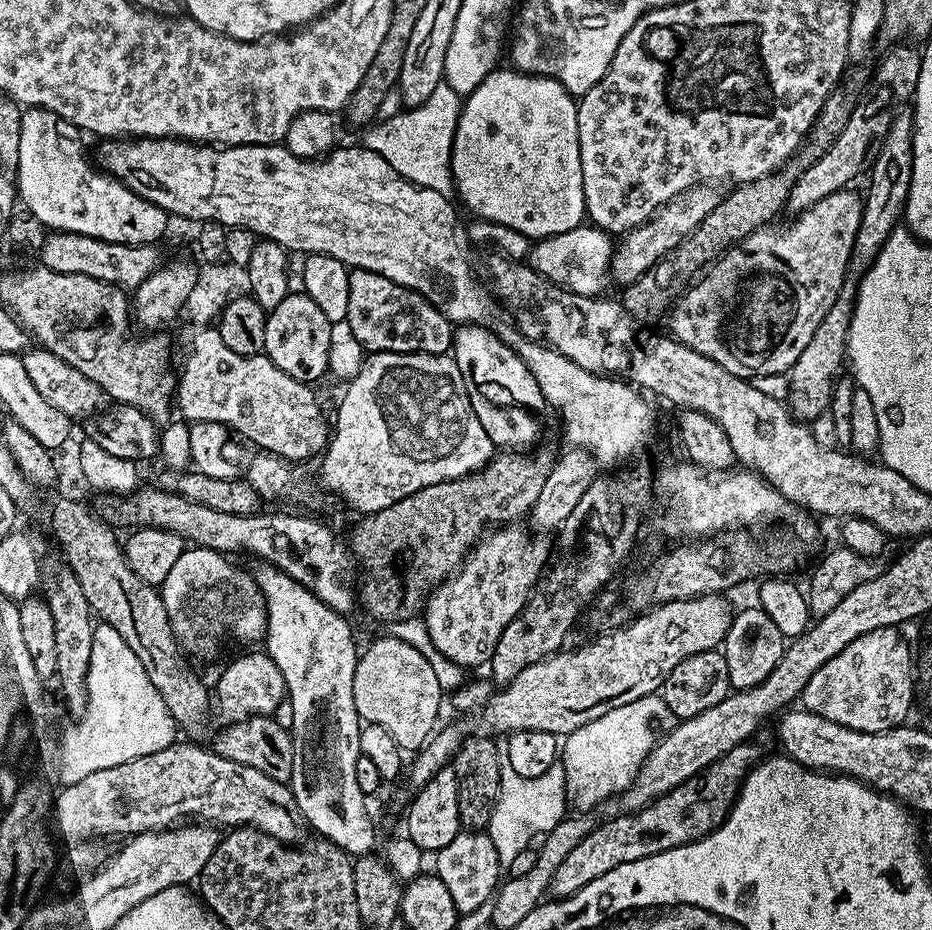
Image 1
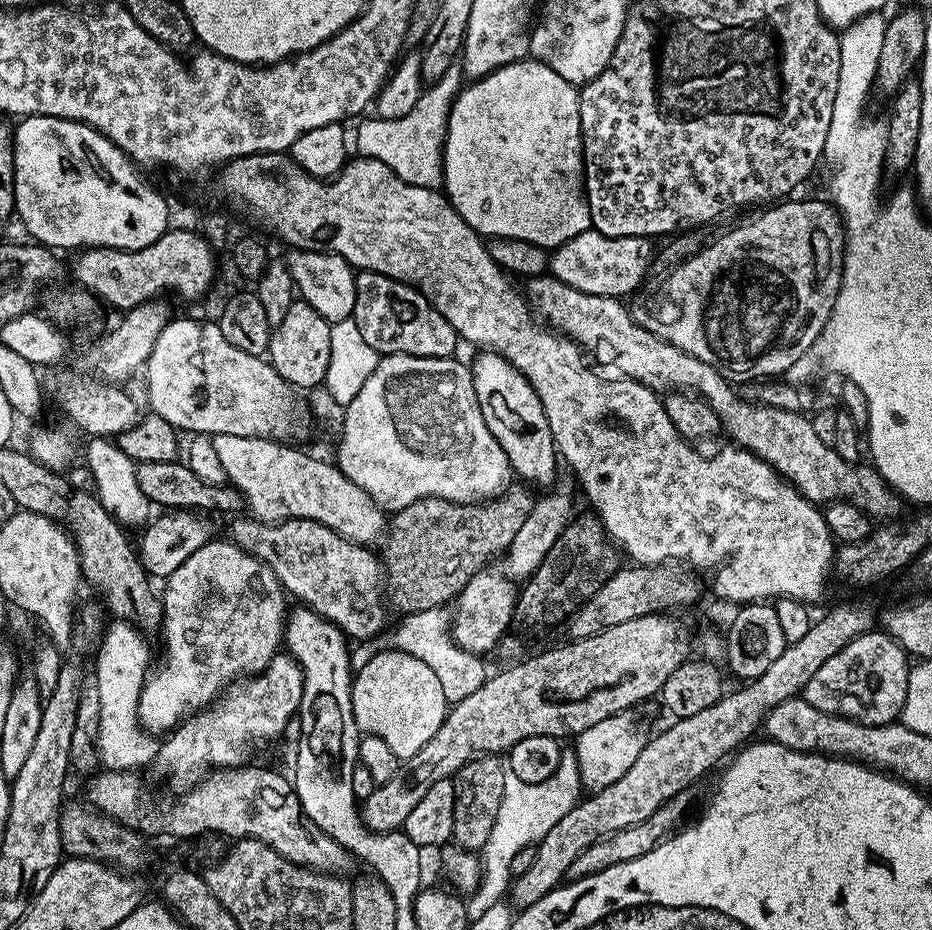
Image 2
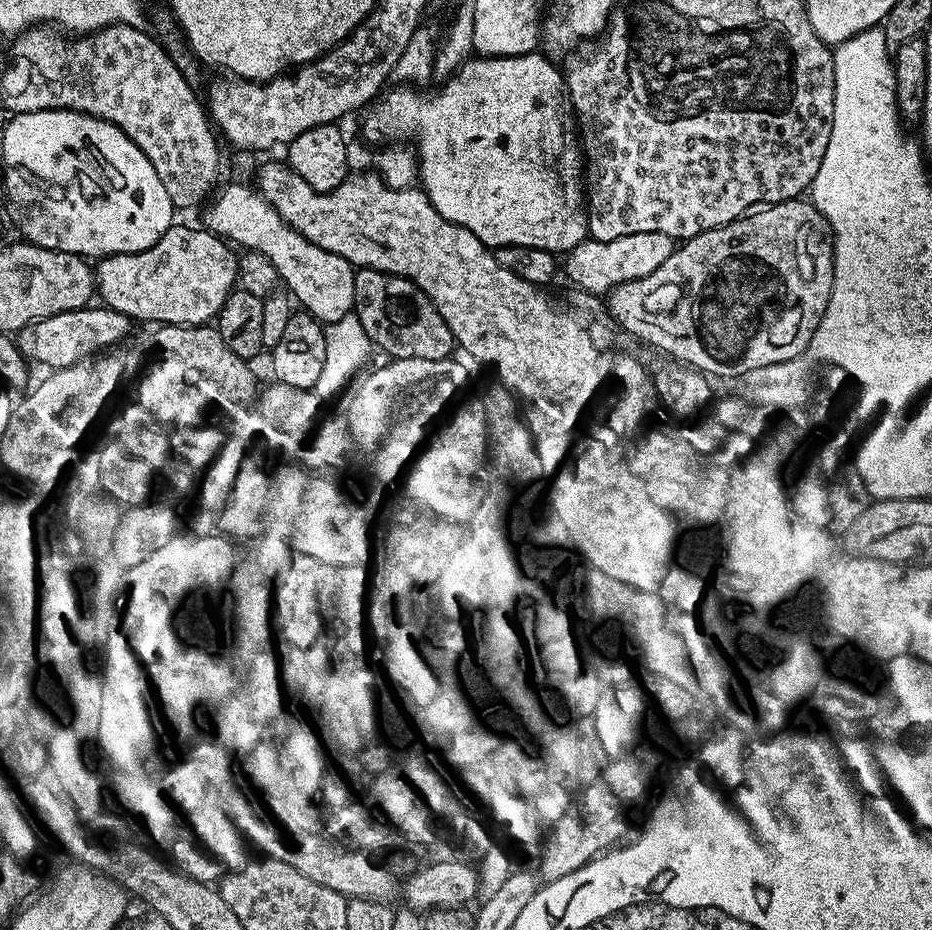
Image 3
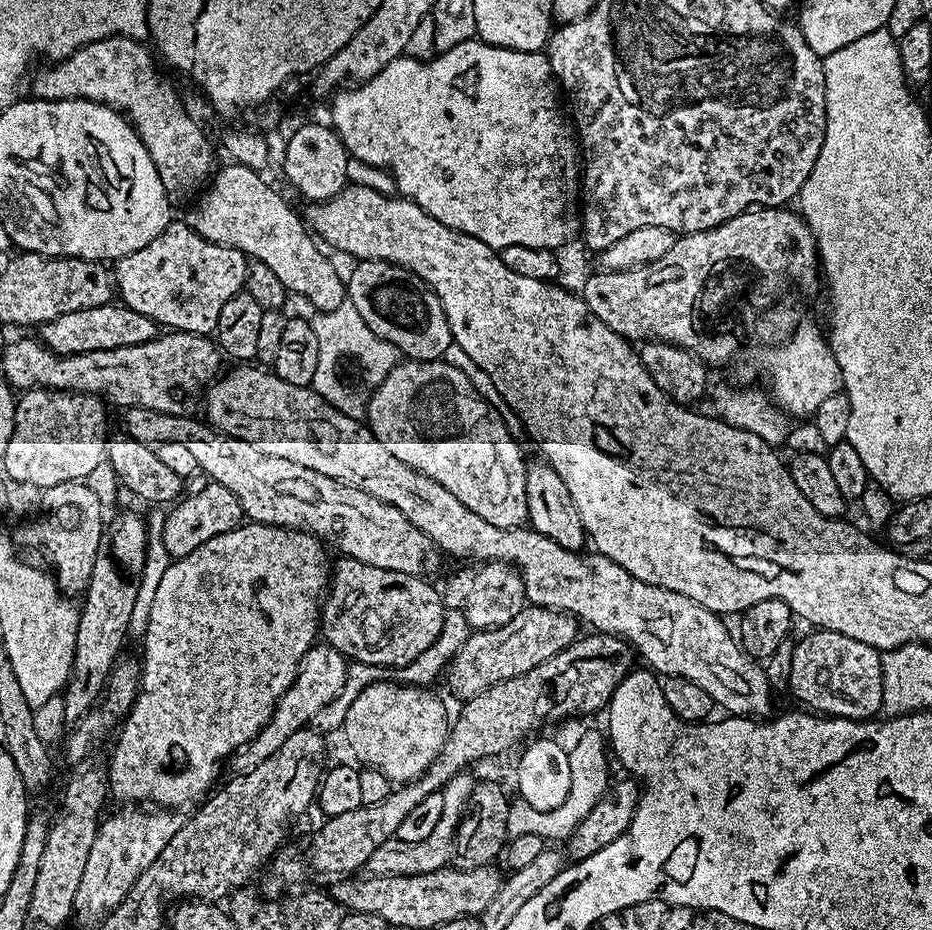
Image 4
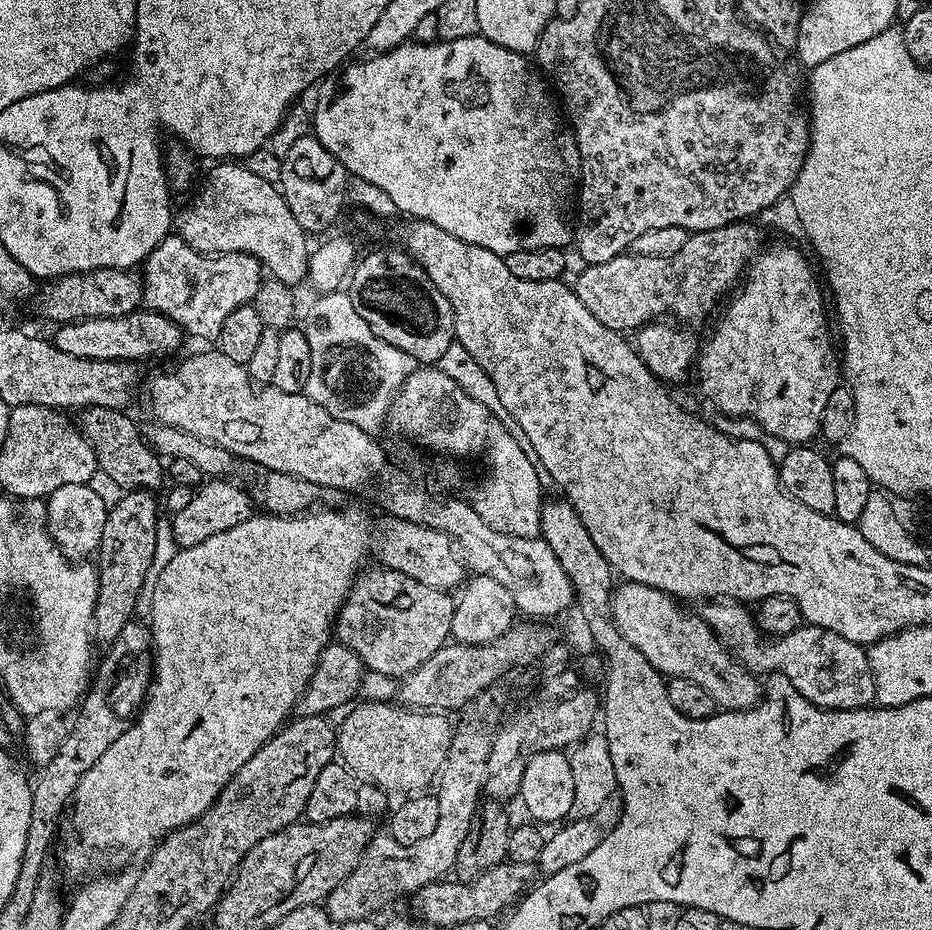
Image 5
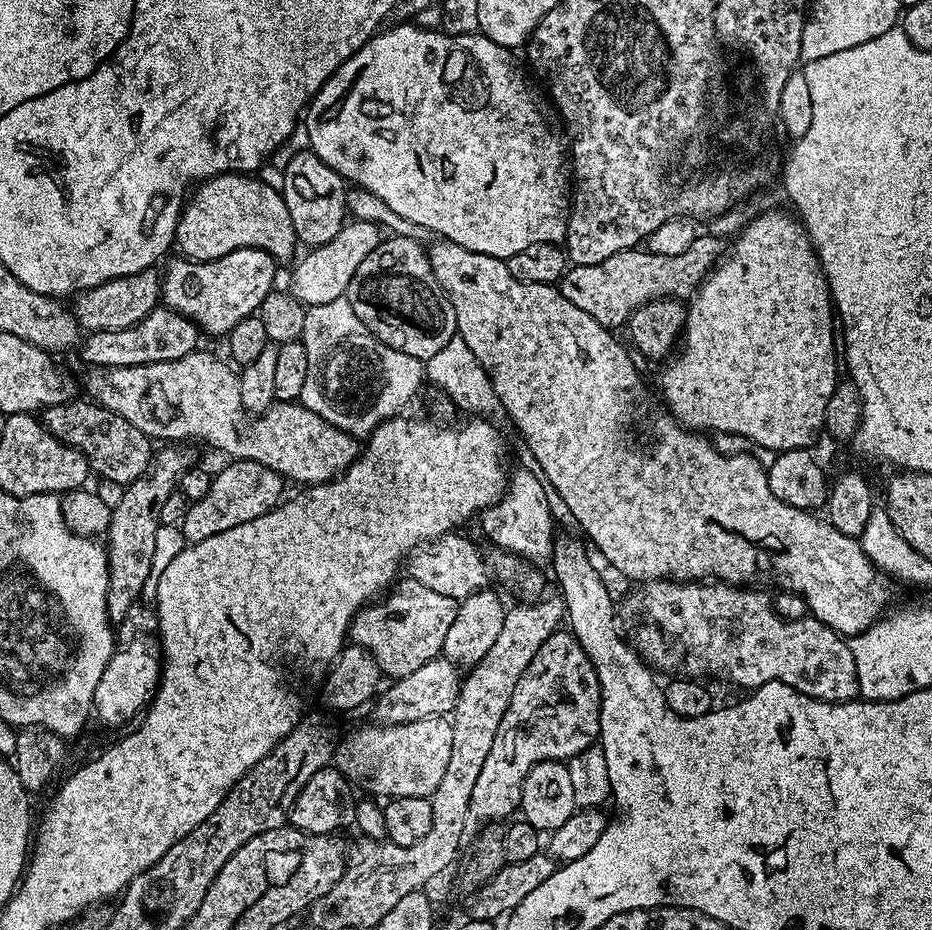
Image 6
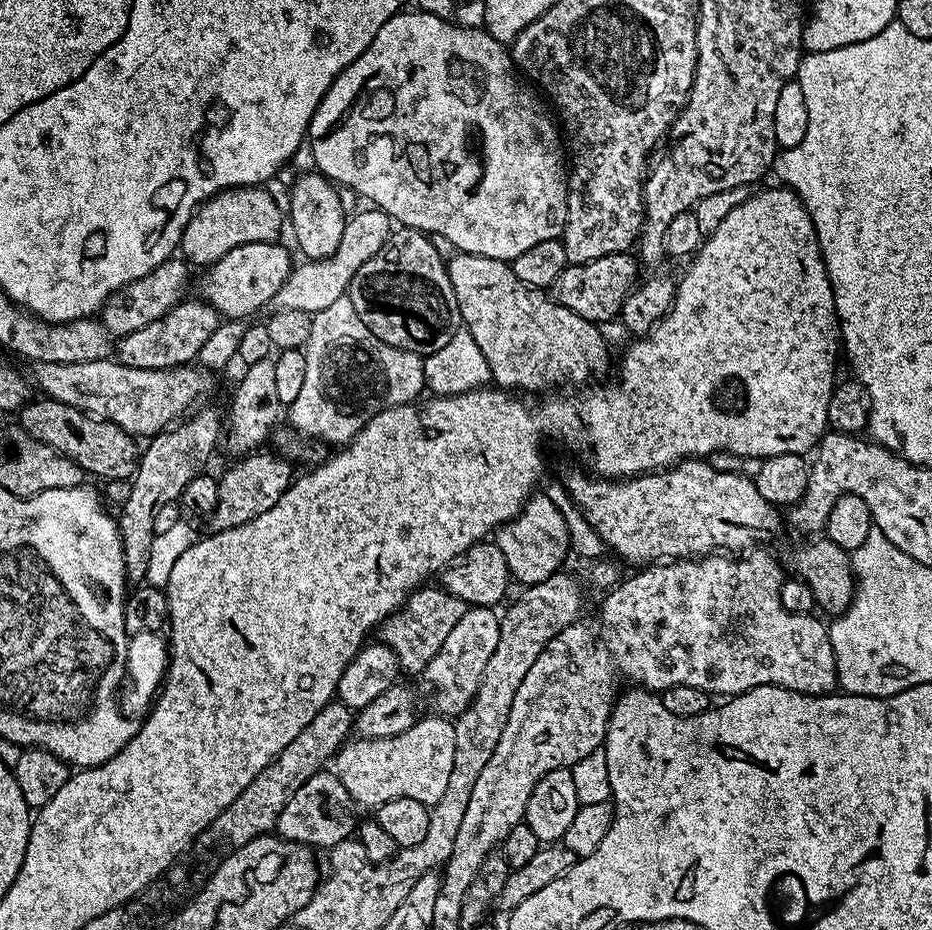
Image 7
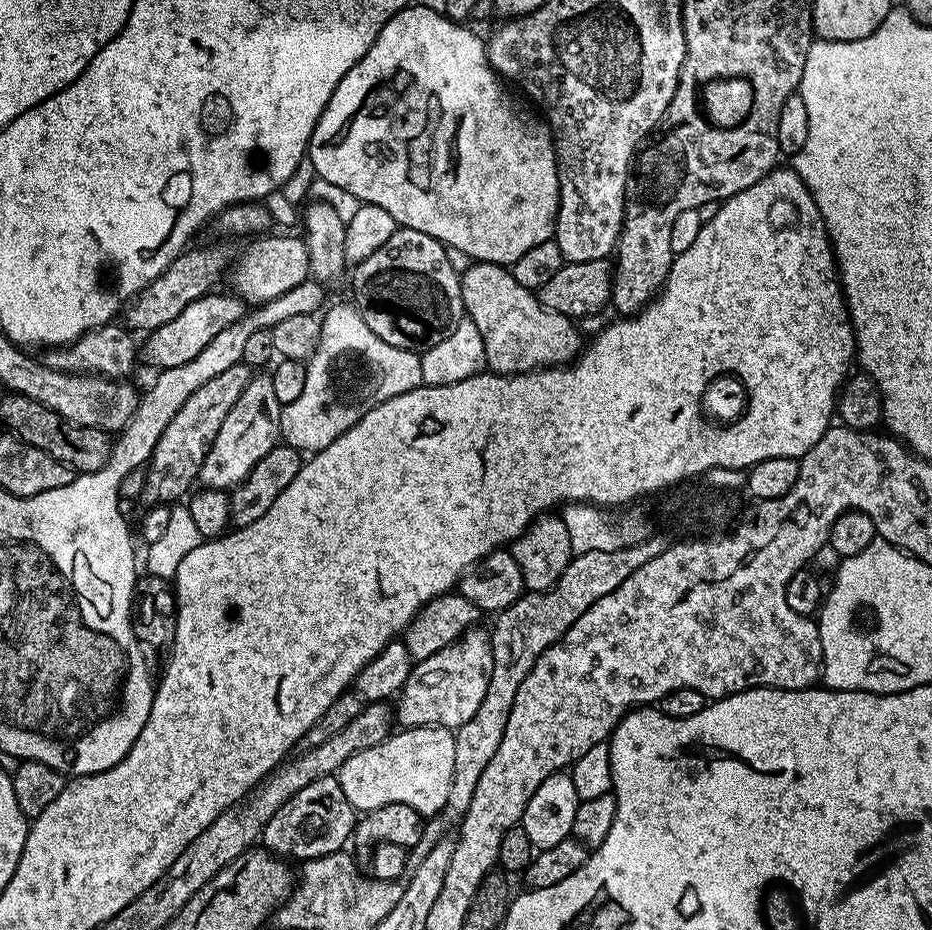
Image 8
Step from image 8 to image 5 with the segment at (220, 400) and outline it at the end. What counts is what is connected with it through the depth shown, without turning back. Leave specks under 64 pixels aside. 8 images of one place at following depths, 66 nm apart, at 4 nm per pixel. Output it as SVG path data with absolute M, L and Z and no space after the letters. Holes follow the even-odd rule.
M128 490L123 493L116 506L108 509L106 524L103 527L101 544L95 557L96 573L98 574L98 598L92 615L92 634L97 641L111 642L136 616L135 603L142 591L142 582L146 579L154 557L154 546L158 525L156 525L156 500L151 491Z

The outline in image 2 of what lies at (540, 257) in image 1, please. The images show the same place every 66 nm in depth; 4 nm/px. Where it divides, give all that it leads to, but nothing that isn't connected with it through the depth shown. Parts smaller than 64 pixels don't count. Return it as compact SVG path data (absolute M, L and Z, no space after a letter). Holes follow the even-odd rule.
M589 230L570 238L551 253L550 272L566 282L566 286L574 286L574 290L582 290L586 294L631 297L637 291L635 288L643 280L652 260L654 264L652 244L651 239L643 236L610 238L598 231Z

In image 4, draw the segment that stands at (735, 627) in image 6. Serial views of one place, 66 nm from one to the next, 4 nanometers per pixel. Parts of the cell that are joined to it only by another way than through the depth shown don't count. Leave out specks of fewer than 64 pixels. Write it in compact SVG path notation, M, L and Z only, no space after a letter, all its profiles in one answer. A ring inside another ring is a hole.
M823 630L809 633L797 642L790 655L790 684L792 680L792 692L804 703L801 705L816 714L845 716L848 720L862 720L879 713L884 707L879 687L882 682L880 649L846 638L846 634Z

